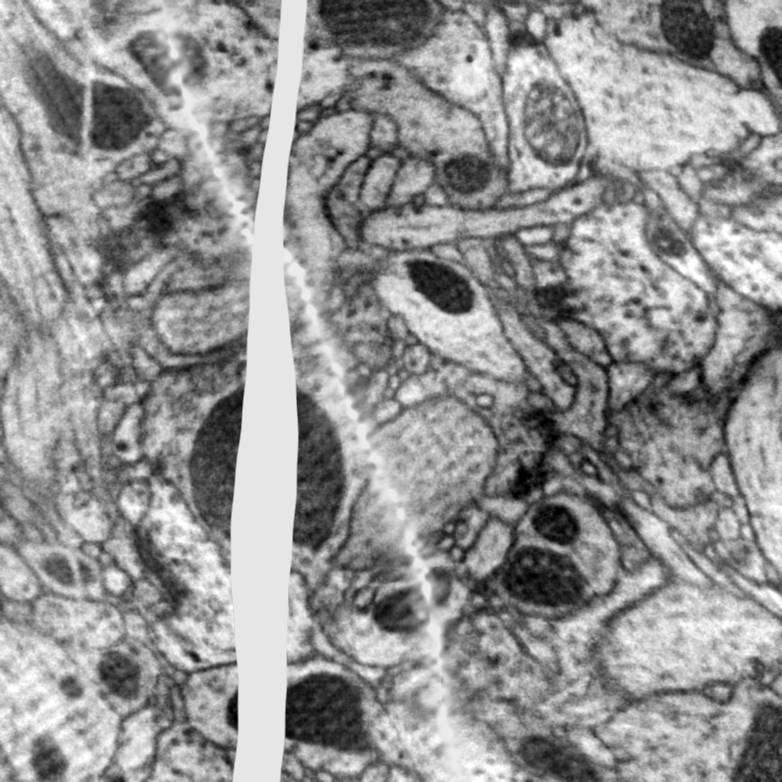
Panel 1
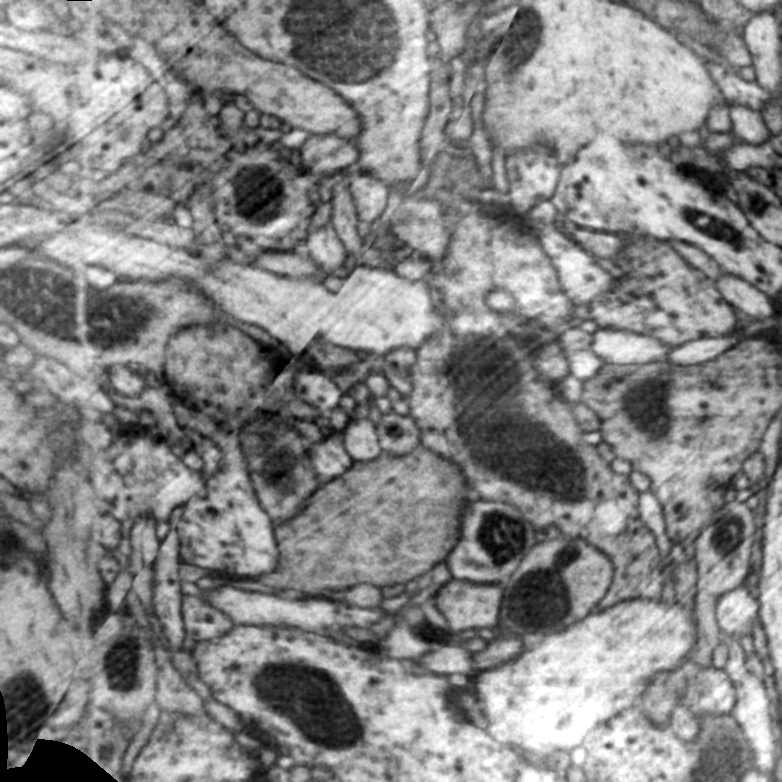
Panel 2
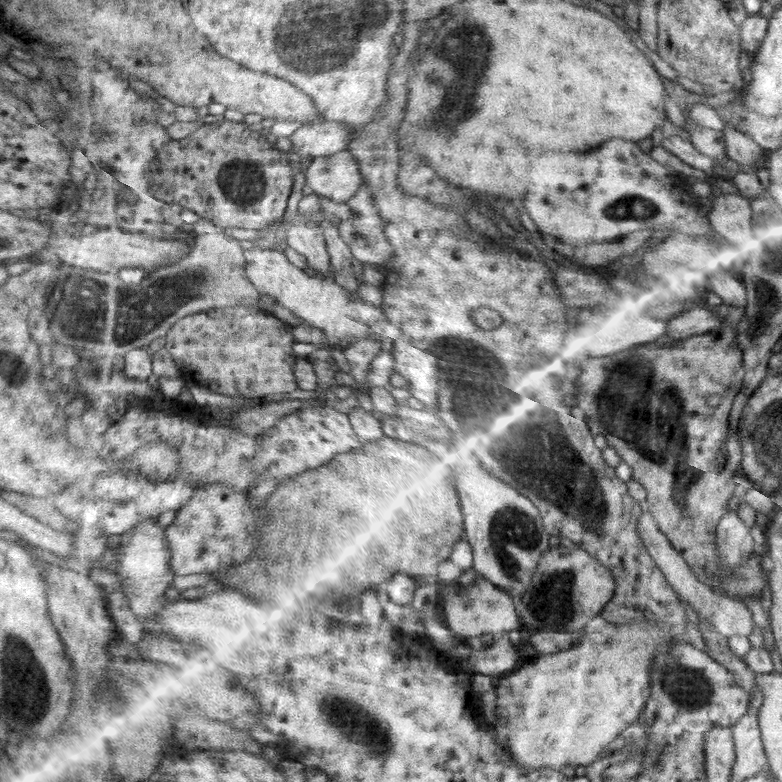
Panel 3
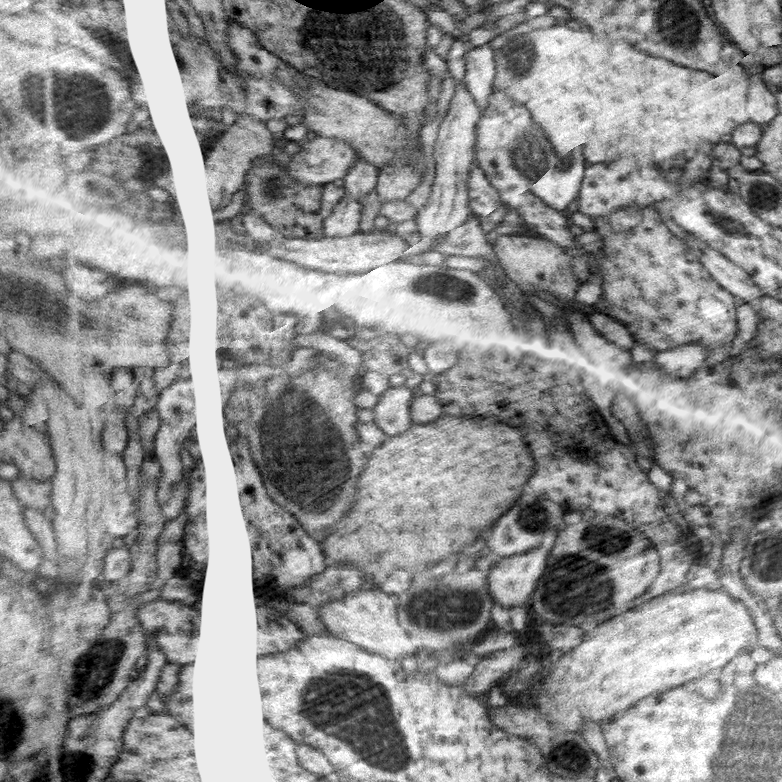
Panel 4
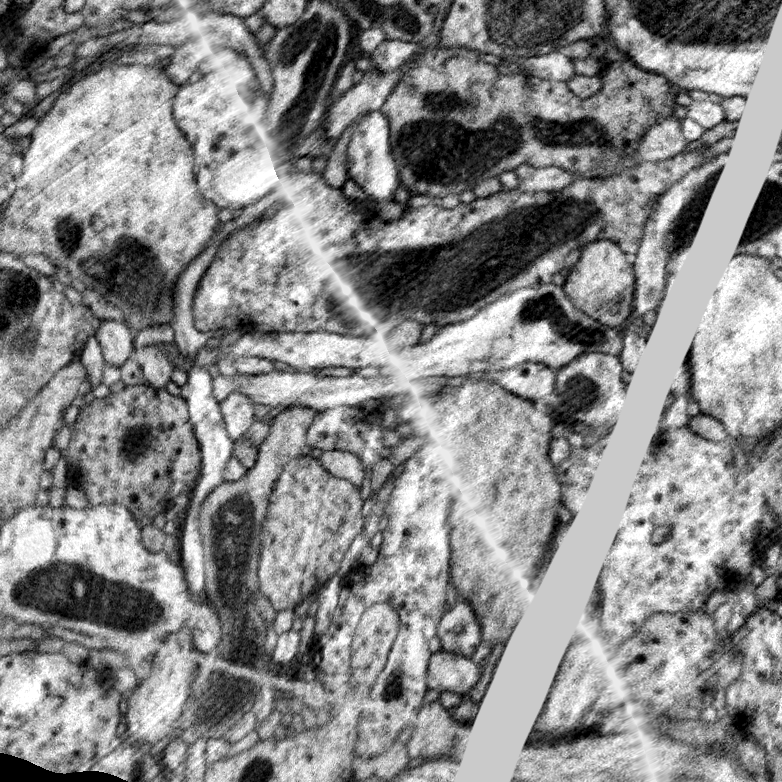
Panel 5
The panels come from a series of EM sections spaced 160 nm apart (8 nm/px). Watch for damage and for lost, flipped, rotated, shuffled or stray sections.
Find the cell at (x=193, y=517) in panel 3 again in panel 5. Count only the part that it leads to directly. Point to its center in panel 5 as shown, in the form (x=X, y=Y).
(x=459, y=629)

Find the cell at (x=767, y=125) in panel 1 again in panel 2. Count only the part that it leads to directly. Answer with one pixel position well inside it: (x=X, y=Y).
(x=750, y=125)

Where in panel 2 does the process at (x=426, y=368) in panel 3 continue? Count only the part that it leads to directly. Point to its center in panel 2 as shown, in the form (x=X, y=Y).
(x=399, y=369)

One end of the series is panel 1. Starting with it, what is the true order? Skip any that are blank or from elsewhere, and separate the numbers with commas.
1, 4, 2, 3, 5

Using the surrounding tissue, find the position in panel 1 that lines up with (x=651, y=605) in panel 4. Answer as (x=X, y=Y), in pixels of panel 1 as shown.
(x=624, y=605)

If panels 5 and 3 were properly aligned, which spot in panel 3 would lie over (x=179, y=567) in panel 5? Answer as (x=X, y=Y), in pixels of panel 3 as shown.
(x=173, y=240)

